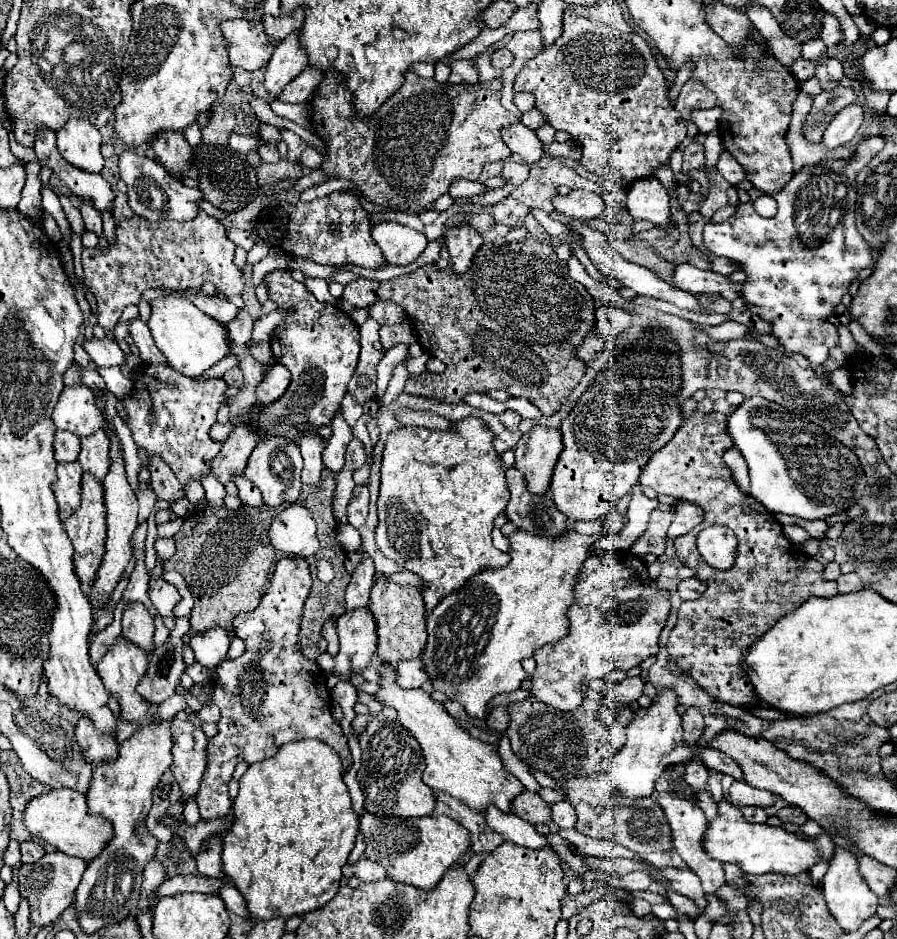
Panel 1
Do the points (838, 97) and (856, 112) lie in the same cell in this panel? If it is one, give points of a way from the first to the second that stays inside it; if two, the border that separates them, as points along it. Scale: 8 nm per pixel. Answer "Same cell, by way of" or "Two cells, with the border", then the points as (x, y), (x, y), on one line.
Two cells, with the border (820, 144), (831, 120), (843, 108), (847, 108), (847, 106), (855, 103)

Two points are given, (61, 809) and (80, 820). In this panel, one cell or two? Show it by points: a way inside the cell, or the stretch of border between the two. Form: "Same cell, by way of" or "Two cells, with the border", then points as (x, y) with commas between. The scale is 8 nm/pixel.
Same cell, by way of (71, 814)

